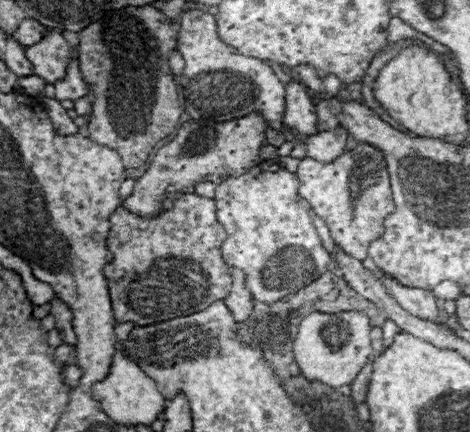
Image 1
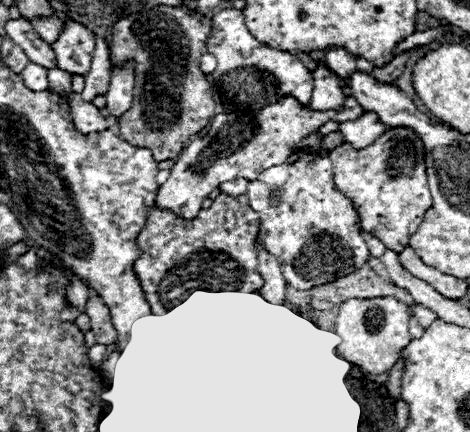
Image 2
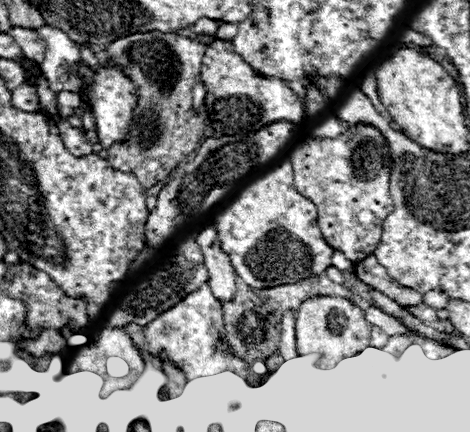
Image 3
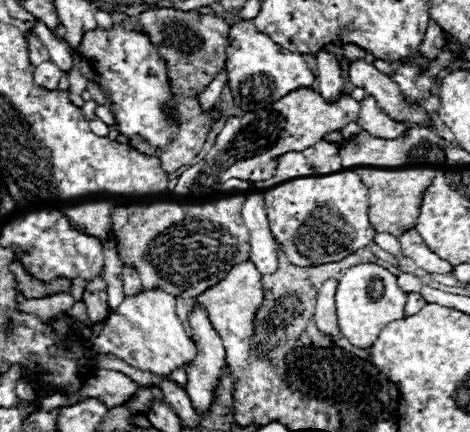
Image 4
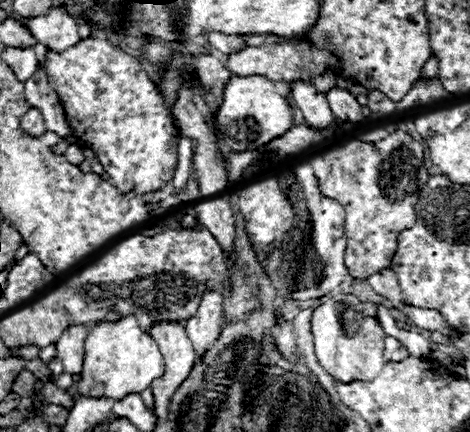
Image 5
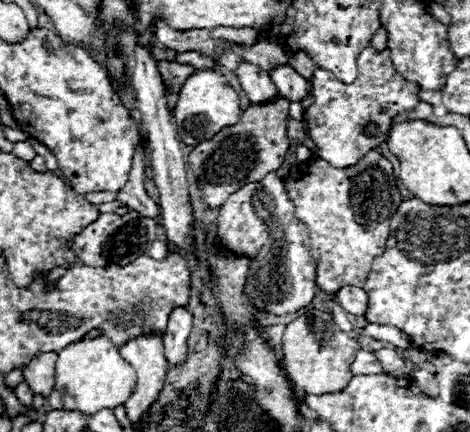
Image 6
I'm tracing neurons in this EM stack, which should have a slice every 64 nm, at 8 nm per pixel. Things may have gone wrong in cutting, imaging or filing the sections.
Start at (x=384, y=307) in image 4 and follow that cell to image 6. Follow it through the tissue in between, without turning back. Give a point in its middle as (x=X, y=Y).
(x=317, y=354)

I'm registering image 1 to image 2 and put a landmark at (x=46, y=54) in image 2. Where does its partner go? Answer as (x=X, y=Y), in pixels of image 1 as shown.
(x=15, y=56)

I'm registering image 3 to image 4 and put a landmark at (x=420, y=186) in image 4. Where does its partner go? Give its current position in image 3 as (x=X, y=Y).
(x=378, y=213)

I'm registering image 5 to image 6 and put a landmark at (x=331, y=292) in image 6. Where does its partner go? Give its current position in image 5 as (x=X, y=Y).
(x=358, y=272)

